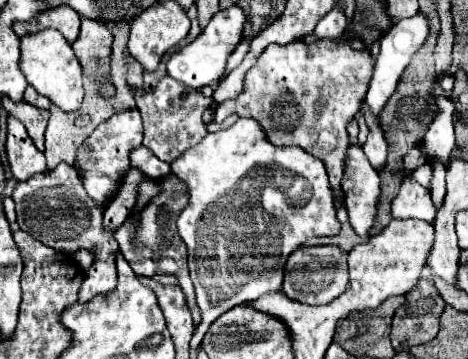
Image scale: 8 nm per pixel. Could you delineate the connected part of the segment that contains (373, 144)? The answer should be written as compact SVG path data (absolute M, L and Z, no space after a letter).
M363 104L363 108L361 108L361 112L365 114L367 124L369 124L369 128L371 128L369 138L367 138L367 142L365 142L361 148L363 148L365 156L367 156L367 160L371 162L371 166L373 166L377 172L383 172L383 170L385 170L385 164L387 164L387 142L385 142L385 138L383 138L381 128L375 124L373 116L367 112L367 106L365 106L365 104Z

